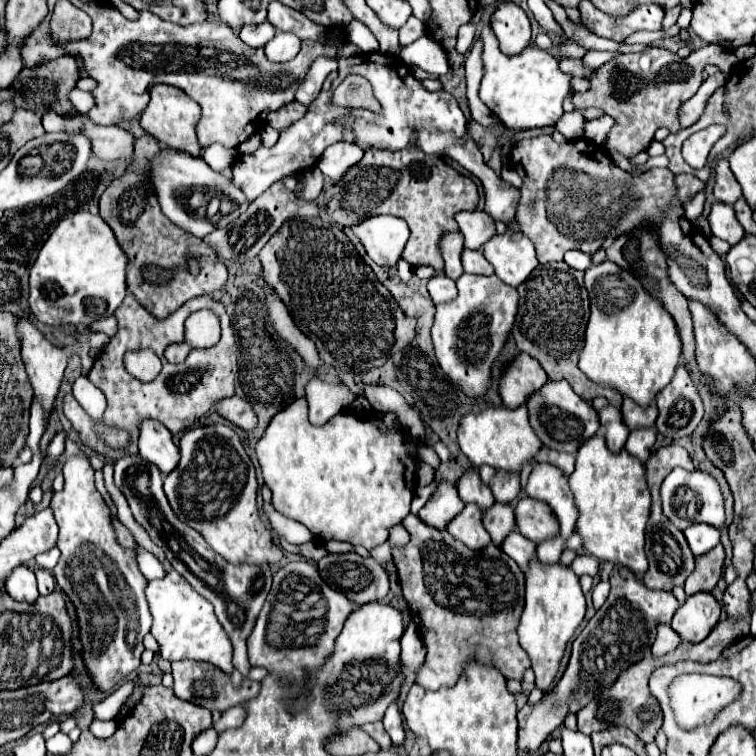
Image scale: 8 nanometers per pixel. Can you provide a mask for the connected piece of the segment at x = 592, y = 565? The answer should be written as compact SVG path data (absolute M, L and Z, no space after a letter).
M581 555L581 557L573 559L573 563L569 565L569 569L573 569L573 573L577 577L581 577L581 575L591 575L593 577L599 571L599 563L597 563L597 559L593 559L589 555Z

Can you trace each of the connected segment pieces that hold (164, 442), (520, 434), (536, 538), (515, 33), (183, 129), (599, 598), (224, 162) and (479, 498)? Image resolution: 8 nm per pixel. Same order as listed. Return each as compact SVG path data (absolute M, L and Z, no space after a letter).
M143 421L139 429L141 429L141 435L139 435L139 455L143 459L147 459L149 463L157 465L163 475L169 475L179 465L179 457L181 457L179 455L179 447L173 443L173 435L159 421Z
M525 405L517 409L487 407L479 413L469 413L461 419L457 437L459 437L461 451L475 467L491 465L495 469L503 469L509 473L519 473L525 463L533 463L533 457L543 447L533 427L529 425L529 415Z
M523 497L515 507L515 517L517 529L533 543L547 541L549 537L553 537L553 533L557 533L557 517L553 517L549 505L537 499Z
M499 3L491 15L491 29L499 39L499 49L505 55L517 55L529 45L531 23L517 3Z
M153 85L151 87L151 101L141 115L141 127L153 135L161 147L183 149L189 151L193 157L201 155L201 145L195 135L195 125L201 117L201 107L191 97L187 97L181 89L173 85Z
M599 581L599 583L593 587L593 607L599 609L599 607L605 603L607 595L609 595L609 581Z
M211 145L209 149L203 149L201 157L207 161L207 165L211 165L213 171L221 173L233 165L233 161L237 159L237 149L225 149L223 145Z
M471 469L467 473L463 473L463 477L459 479L457 483L457 491L459 491L459 497L465 501L465 503L475 503L479 505L483 511L489 509L495 499L491 495L491 489L479 479L479 473L477 469Z

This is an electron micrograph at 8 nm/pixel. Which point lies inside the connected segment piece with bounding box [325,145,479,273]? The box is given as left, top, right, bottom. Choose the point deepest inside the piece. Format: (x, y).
(422, 189)

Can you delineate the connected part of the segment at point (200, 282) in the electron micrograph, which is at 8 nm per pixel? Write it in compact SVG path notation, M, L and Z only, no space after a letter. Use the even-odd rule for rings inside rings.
M125 173L123 177L113 179L101 195L99 211L127 255L127 291L155 317L163 319L185 301L225 287L227 267L223 261L203 239L183 231L161 213L147 175ZM189 257L195 257L201 263L201 273L197 277L187 269Z

